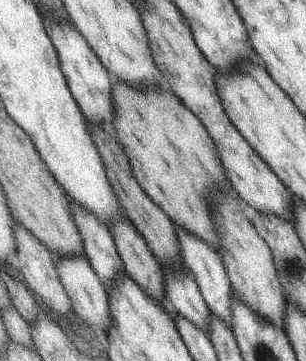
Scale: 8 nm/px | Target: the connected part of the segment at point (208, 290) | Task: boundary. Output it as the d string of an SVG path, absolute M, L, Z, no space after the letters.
M178 226L175 230L178 235L179 253L181 254L183 265L194 276L210 313L219 317L223 322L226 322L226 325L231 327L231 315L229 314L232 297L231 281L225 264L222 263L221 255L214 248L211 248L208 242L193 236L193 233L186 231L183 227Z

